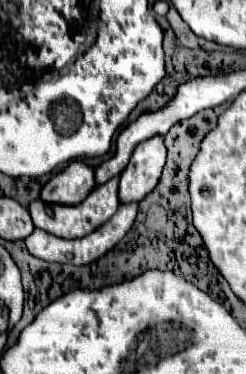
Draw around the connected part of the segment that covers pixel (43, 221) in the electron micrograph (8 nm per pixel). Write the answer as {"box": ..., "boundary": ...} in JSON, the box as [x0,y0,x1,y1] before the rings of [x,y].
{"box":[29,177,119,239],"boundary":[[[113,177],[109,183],[93,189],[89,193],[89,197],[75,205],[75,207],[65,207],[65,205],[49,205],[49,203],[41,203],[39,199],[33,201],[29,205],[29,213],[31,213],[31,219],[33,219],[33,225],[37,229],[43,229],[43,231],[49,231],[51,235],[55,237],[61,237],[61,239],[81,239],[85,235],[89,235],[91,231],[99,229],[105,221],[111,219],[111,215],[117,211],[119,207],[119,197],[117,197],[117,187],[119,187],[119,177]]]}

